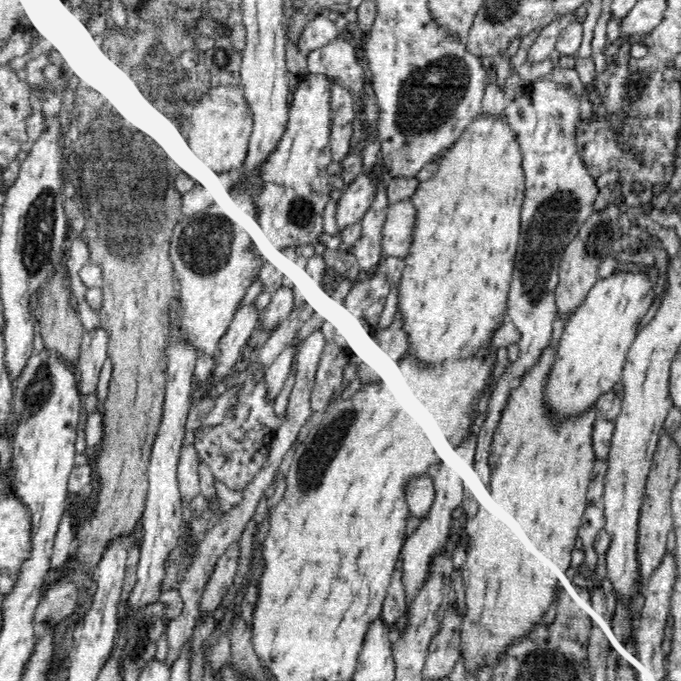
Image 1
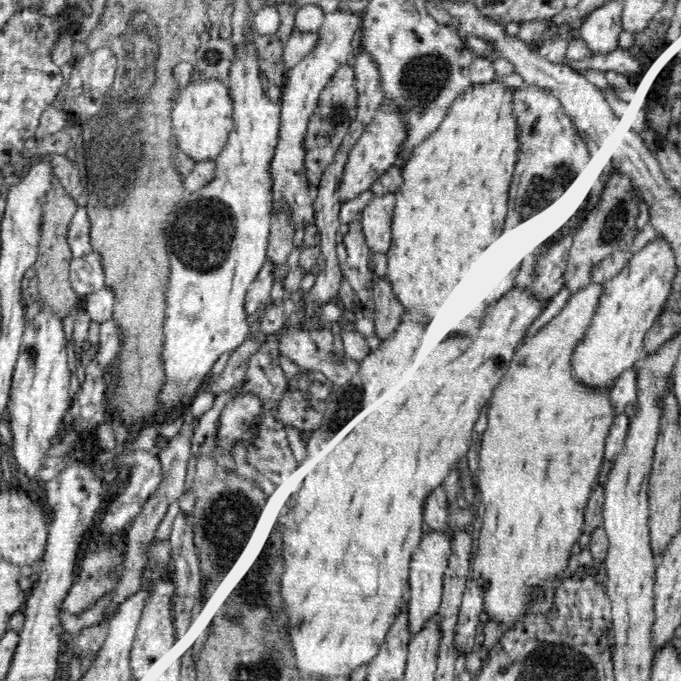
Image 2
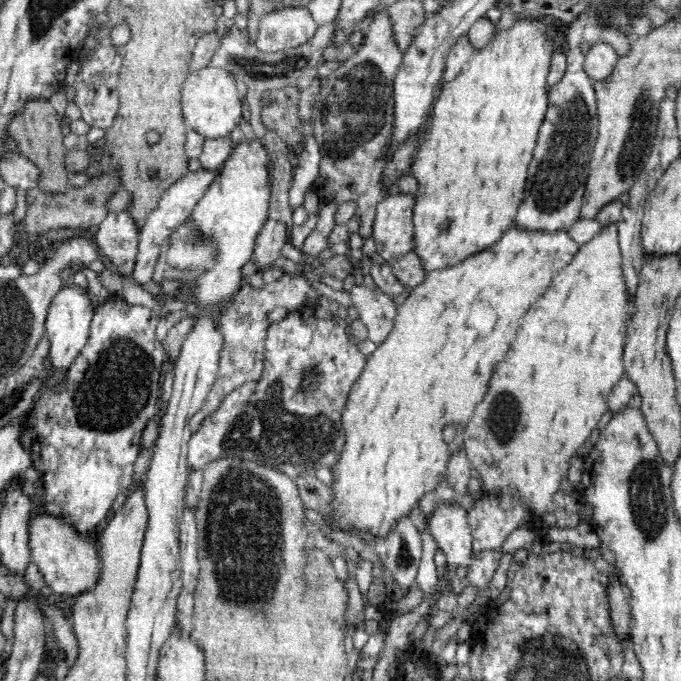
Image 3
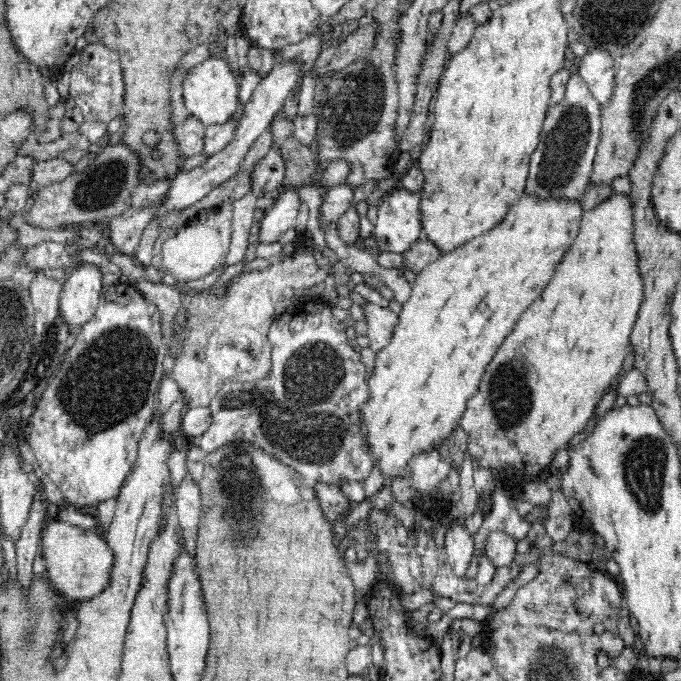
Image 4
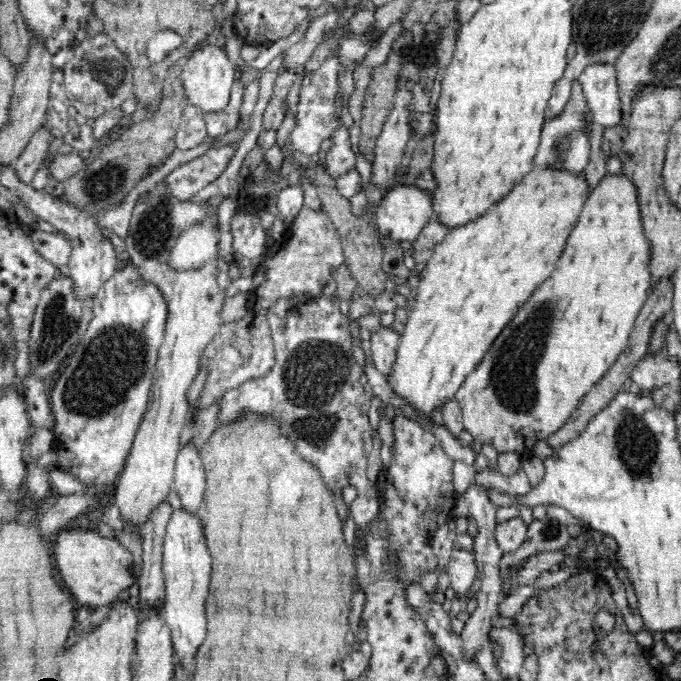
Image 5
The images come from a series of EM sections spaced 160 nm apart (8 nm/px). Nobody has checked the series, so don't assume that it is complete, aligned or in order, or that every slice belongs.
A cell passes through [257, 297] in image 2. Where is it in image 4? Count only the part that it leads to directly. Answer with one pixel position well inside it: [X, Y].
[280, 219]

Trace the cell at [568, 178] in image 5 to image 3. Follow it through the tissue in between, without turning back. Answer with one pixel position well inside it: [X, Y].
[455, 327]

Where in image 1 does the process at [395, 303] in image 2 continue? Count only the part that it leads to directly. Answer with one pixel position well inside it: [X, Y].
[394, 342]

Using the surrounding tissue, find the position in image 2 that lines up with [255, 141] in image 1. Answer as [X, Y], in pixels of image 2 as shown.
[244, 141]

